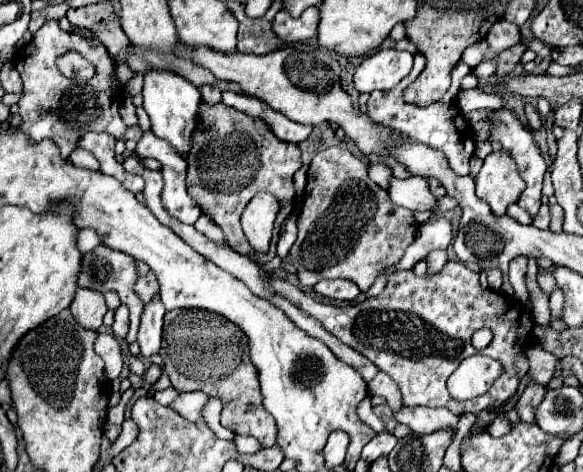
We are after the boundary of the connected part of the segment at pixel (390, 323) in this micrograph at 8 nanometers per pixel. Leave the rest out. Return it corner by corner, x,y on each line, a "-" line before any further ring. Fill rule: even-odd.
448,261
444,269
432,277
416,277
414,271
398,271
388,279
388,287
378,297
348,307
318,303
276,275
272,275
270,285
278,295
284,295
300,305
308,315
316,317
342,343
350,345
368,357
380,371
388,373
398,385
404,405
446,407
454,415
462,415
464,411
478,413
490,405
498,409
518,389
514,361
516,353
526,351
526,343
532,337
532,317
524,303
512,303
512,299
506,299
502,293
496,295
496,291
490,289
484,291
478,283
478,273
468,269
464,263
-
482,327
492,329
494,339
486,349
478,351
472,347
470,337
-
478,353
498,359
506,373
496,379
484,395
464,403
454,401
446,391
446,379
462,359

